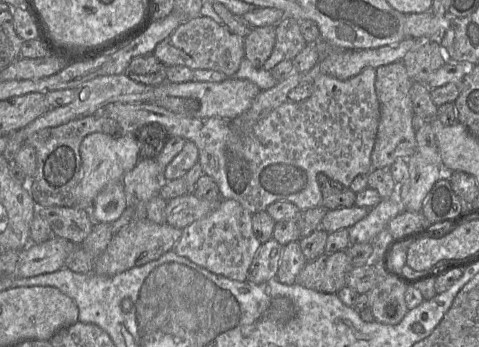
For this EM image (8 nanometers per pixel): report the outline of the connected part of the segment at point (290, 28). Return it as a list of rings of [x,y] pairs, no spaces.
[[[284,17],[276,24],[275,29],[275,45],[270,57],[263,65],[263,69],[267,71],[284,60],[293,60],[308,45],[301,34],[297,19]]]

